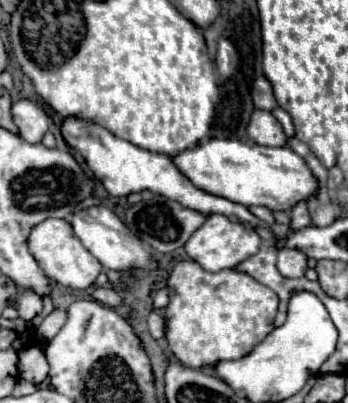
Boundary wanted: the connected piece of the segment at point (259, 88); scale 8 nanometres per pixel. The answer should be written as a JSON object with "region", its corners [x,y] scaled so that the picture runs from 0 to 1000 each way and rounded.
{"region":[[[741,191],[724,211],[724,251],[736,270],[753,275],[782,275],[793,270],[793,251],[787,251],[787,231],[782,231],[782,211],[776,201],[764,201],[764,191]]]}

